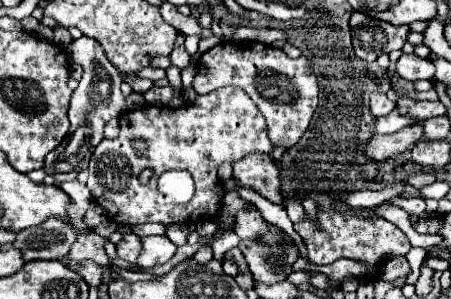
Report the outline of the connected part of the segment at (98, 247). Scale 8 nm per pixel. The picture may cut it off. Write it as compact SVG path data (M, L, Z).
M88 230L86 234L78 232L78 240L72 246L72 252L68 256L74 258L74 260L90 258L90 260L94 260L100 266L108 266L110 260L108 260L108 254L104 250L106 242L108 242L108 238L102 238L96 232L92 232L92 230Z

